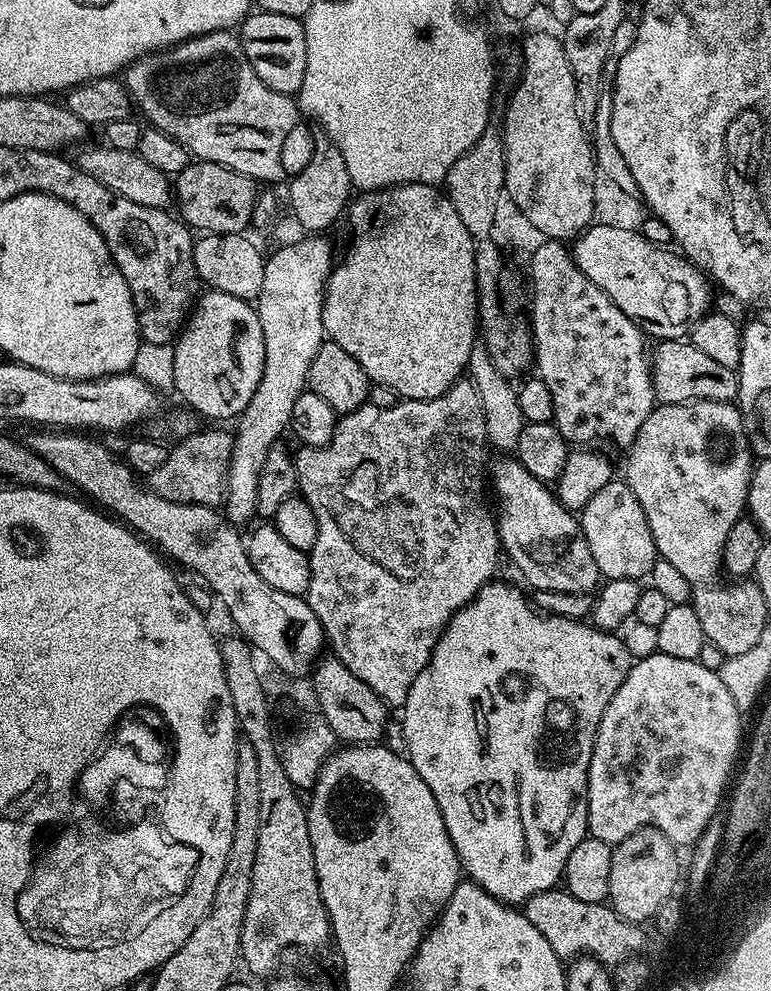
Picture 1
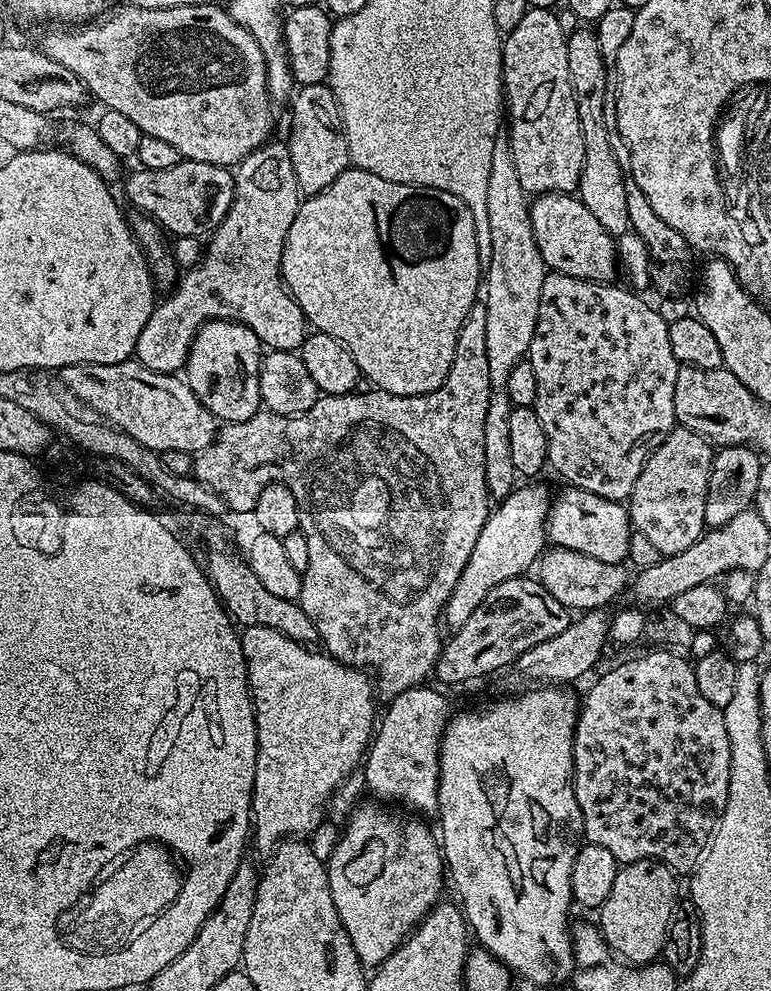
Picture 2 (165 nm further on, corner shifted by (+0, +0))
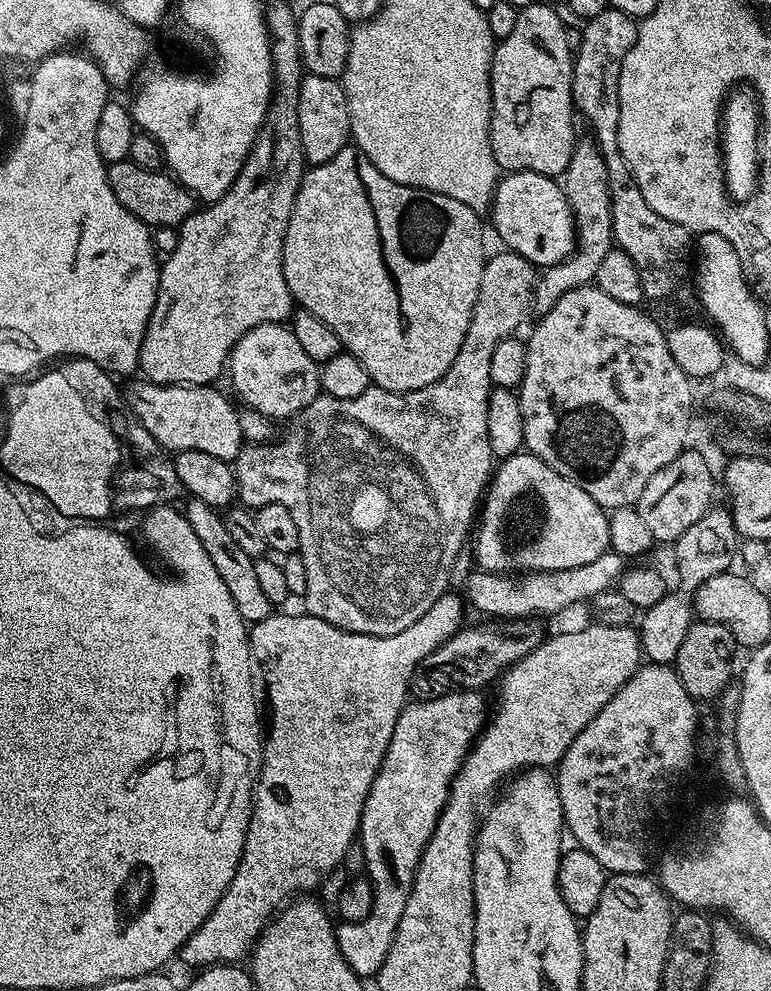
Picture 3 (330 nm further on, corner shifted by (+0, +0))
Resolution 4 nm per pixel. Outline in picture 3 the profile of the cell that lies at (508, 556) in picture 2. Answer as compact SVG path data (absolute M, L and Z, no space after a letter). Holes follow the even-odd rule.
M449 590L443 596L414 622L414 626L406 626L393 636L367 636L366 634L354 634L342 630L338 626L330 626L330 622L322 622L322 618L314 618L307 614L300 616L279 616L273 614L267 616L265 620L259 620L257 624L251 625L250 643L252 646L252 659L258 665L258 672L264 675L264 692L268 695L268 708L266 704L266 735L264 736L264 750L260 757L260 774L256 778L256 787L254 789L254 799L252 802L252 817L248 823L248 833L246 842L242 850L242 858L238 862L238 870L234 870L234 878L230 878L230 886L226 894L218 897L214 910L208 916L207 920L198 926L198 930L187 940L180 948L179 959L184 959L192 967L192 970L203 970L211 968L214 964L236 964L240 959L247 957L251 953L255 943L260 938L261 932L268 926L268 921L276 915L277 911L285 907L286 902L291 901L297 894L308 894L311 888L316 888L324 879L328 872L332 872L344 860L344 855L348 852L348 847L353 847L360 831L360 819L364 803L368 797L368 791L372 785L372 780L378 774L382 766L382 758L390 746L390 738L394 734L394 726L398 722L400 712L403 710L406 701L410 696L410 681L418 662L438 646L442 646L456 635L462 627L460 621L460 604L462 600L454 594L455 591Z

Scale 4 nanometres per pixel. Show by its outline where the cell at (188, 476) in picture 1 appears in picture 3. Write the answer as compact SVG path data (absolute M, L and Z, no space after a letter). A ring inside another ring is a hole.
M500 250L497 256L489 255L482 270L482 286L478 286L478 302L472 311L470 326L466 330L466 338L446 374L438 378L430 386L422 386L413 392L391 392L385 388L368 387L356 398L336 398L327 394L317 396L310 406L296 413L287 421L288 433L275 442L248 444L241 447L234 461L236 473L236 491L243 507L255 510L267 504L281 504L290 510L290 518L294 518L294 526L298 526L298 542L306 562L306 590L302 597L303 611L314 618L322 618L322 622L330 622L330 626L338 626L354 634L367 636L393 636L406 626L414 626L438 598L449 591L448 579L454 575L454 560L465 547L464 539L468 536L468 527L473 527L472 511L477 511L482 497L490 483L494 472L494 457L490 450L490 438L486 430L486 410L488 399L494 387L490 378L490 357L494 355L494 346L517 331L516 327L524 320L524 311L530 308L530 293L538 279L537 269L529 260L522 258L517 252Z

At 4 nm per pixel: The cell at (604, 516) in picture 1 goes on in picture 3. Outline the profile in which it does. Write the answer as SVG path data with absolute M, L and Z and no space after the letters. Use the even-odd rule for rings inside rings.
M527 450L507 457L501 464L504 465L495 469L482 500L484 517L478 520L480 533L476 536L474 560L483 571L497 574L512 574L517 571L515 568L532 572L560 571L568 567L585 566L609 551L609 513L598 502L594 502L594 498L590 498L582 486L570 482L570 478L562 478L558 470L546 466L546 462Z

